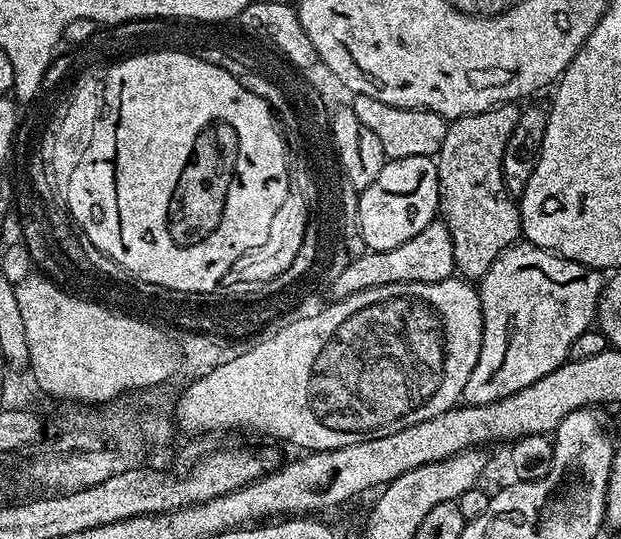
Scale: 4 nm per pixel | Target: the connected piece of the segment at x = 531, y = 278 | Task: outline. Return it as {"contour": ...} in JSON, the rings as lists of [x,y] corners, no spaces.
{"contour":[[[516,242],[507,247],[477,281],[483,337],[473,374],[469,374],[469,382],[465,382],[462,403],[485,406],[501,398],[509,398],[517,394],[517,390],[533,386],[533,382],[567,363],[573,341],[596,323],[604,283],[605,276],[600,269],[587,268],[581,262],[558,256],[547,248],[526,242]]]}

